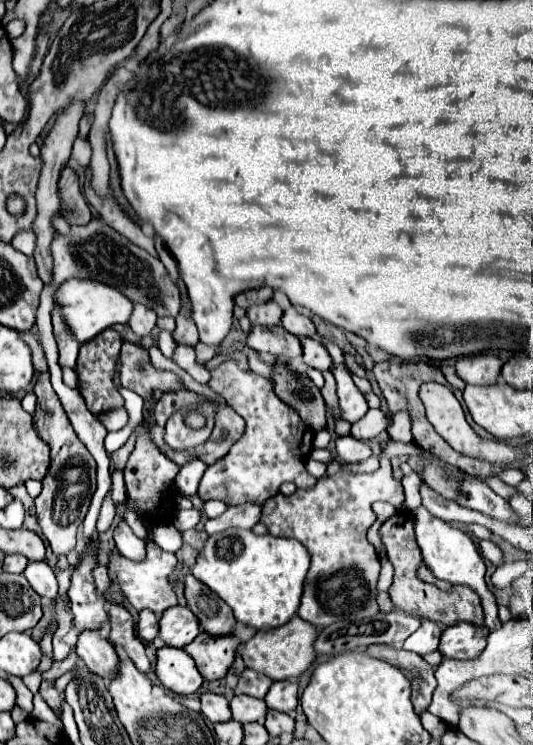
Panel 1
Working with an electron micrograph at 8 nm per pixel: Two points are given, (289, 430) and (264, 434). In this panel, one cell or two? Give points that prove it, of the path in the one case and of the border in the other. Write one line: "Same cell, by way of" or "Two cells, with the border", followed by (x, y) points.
Same cell, by way of (277, 421)

